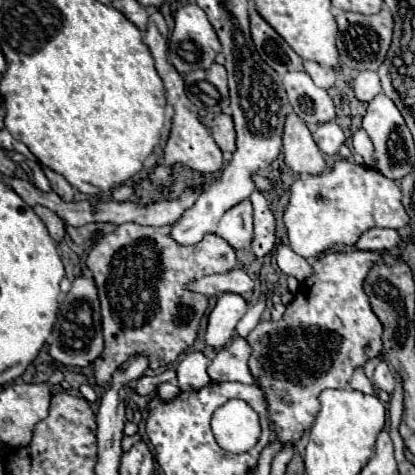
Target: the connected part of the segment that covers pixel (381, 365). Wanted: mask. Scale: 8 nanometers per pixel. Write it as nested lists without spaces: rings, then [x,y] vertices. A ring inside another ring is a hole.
[[[380,360],[380,362],[376,364],[372,382],[374,382],[378,388],[382,388],[384,392],[388,392],[388,394],[394,392],[394,384],[396,384],[396,380],[394,380],[394,374],[392,374],[390,366],[388,366],[384,360]]]

